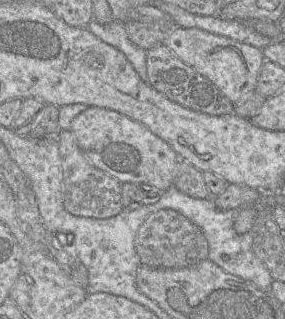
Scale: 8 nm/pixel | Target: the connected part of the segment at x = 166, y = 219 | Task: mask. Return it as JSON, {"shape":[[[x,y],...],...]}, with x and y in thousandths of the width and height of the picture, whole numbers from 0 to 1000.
{"shape":[[[565,655],[530,668],[488,712],[474,784],[491,828],[533,840],[625,843],[730,812],[733,771],[698,708],[618,658]]]}

